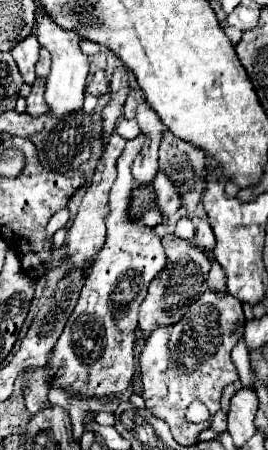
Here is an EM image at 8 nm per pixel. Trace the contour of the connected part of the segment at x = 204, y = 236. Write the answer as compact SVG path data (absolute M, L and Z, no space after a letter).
M207 218L199 220L197 229L195 230L195 236L193 236L191 244L199 246L203 252L211 252L211 250L213 250L213 246L215 246L215 236L213 236L213 230L211 230L211 226Z

